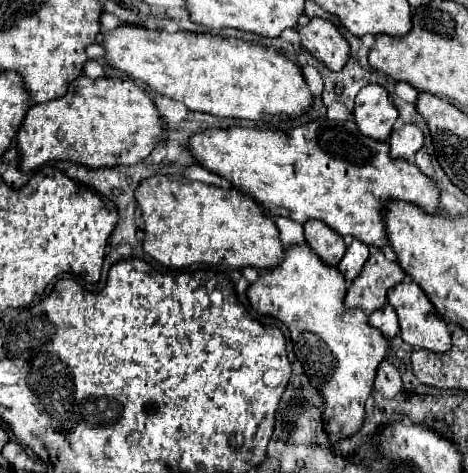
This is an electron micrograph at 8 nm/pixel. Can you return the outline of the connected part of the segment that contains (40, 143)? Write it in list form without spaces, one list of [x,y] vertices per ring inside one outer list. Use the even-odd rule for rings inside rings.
[[[82,75],[64,97],[32,105],[16,141],[22,153],[20,169],[28,173],[49,161],[76,161],[88,169],[130,167],[146,159],[164,137],[164,121],[148,89],[136,85],[132,79],[90,79]],[[80,81],[82,85],[86,81],[86,87],[80,87]]]

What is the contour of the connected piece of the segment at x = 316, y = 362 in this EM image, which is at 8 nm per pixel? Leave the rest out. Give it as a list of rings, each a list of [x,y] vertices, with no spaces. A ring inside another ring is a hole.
[[[306,243],[286,247],[284,261],[276,269],[260,273],[258,281],[248,287],[250,307],[260,315],[276,317],[290,329],[290,339],[294,345],[296,359],[302,363],[314,387],[322,393],[322,399],[324,399],[322,419],[332,445],[360,431],[364,421],[364,403],[372,393],[378,365],[388,357],[388,349],[390,349],[388,339],[382,333],[378,333],[378,329],[368,325],[368,315],[364,311],[344,307],[344,295],[346,295],[346,281],[342,273],[338,273],[336,267],[322,265],[320,257]]]

